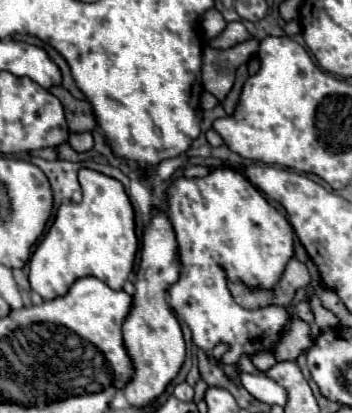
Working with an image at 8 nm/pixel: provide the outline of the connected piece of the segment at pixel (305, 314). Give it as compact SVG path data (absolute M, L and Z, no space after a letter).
M299 302L295 308L293 308L293 316L297 316L299 320L311 324L313 322L313 314L311 314L311 308L307 302Z

